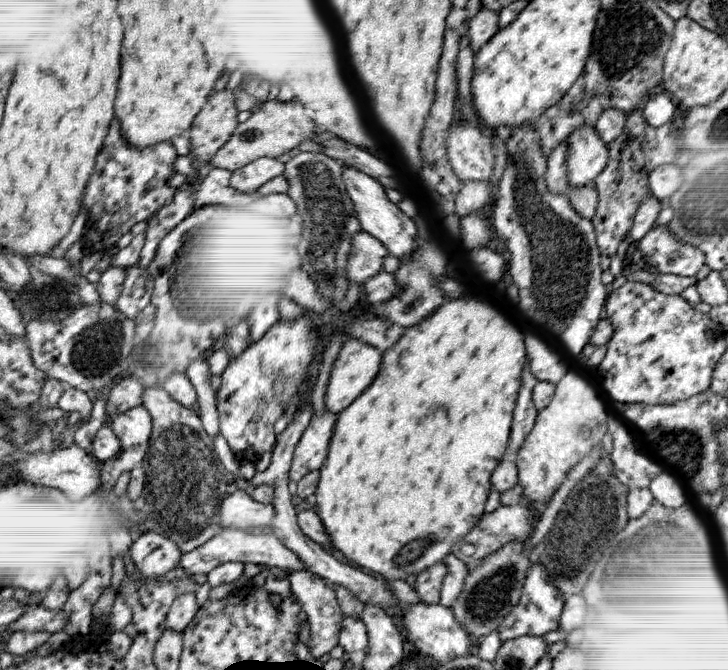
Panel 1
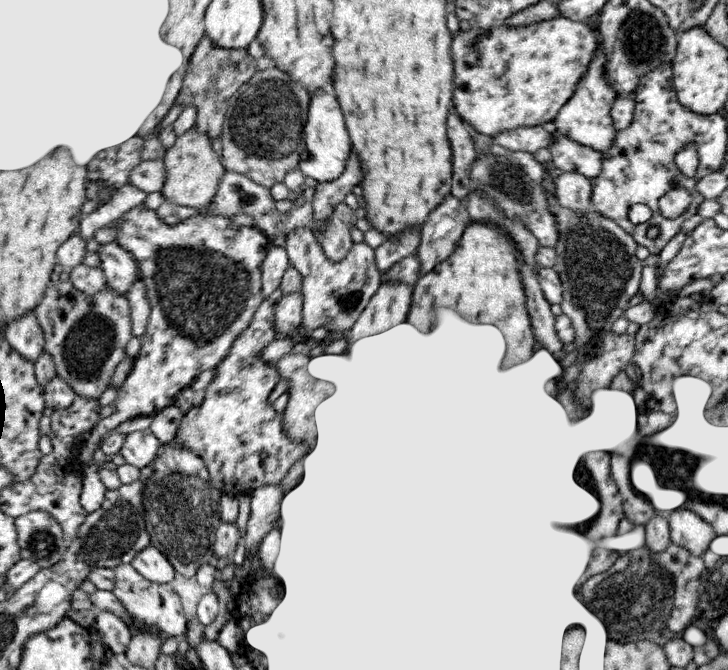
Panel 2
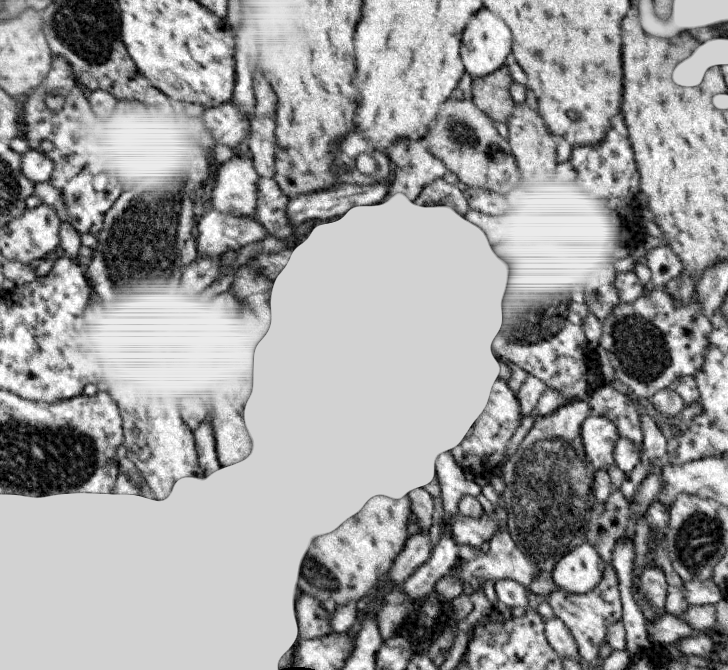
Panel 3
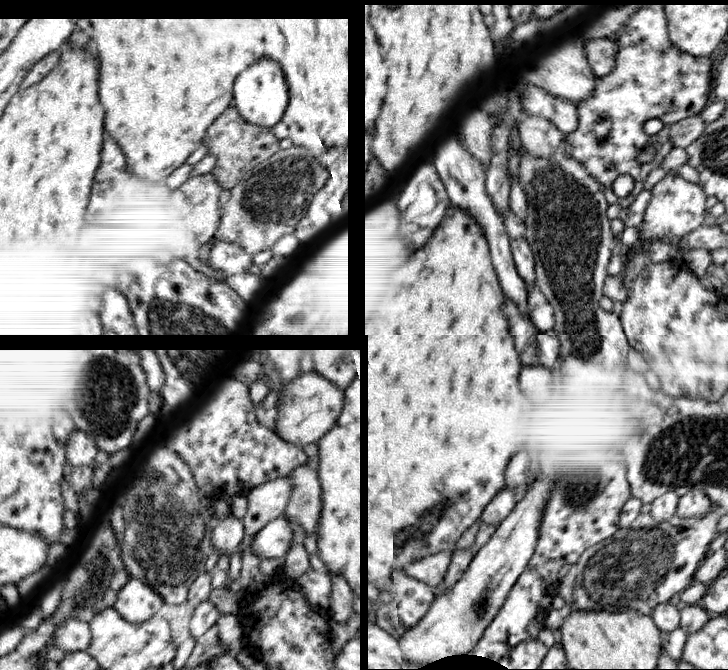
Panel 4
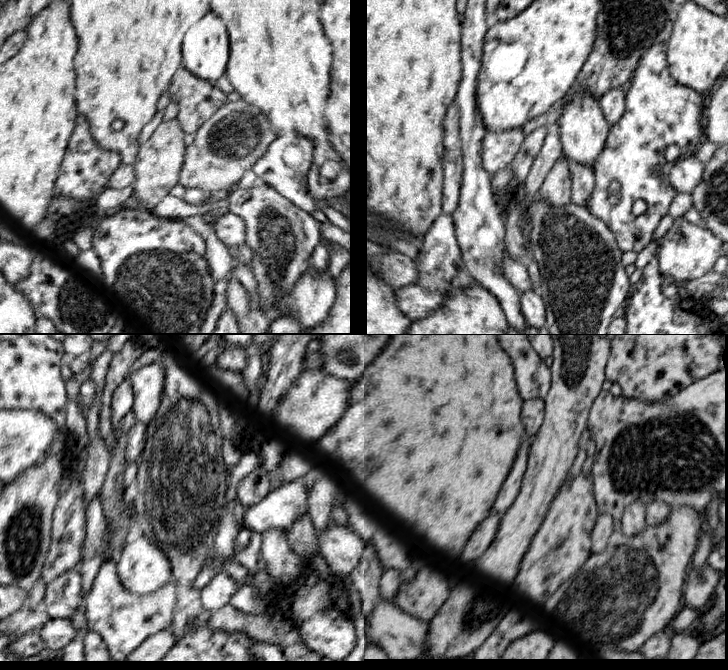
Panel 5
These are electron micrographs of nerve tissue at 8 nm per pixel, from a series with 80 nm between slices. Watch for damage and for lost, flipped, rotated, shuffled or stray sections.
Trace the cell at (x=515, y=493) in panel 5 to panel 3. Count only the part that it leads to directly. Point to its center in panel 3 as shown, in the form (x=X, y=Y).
(x=206, y=461)

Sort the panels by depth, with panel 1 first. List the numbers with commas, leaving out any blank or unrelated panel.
1, 3, 5, 4, 2

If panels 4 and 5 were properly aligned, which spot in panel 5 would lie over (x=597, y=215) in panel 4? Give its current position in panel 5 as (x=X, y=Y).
(x=611, y=267)

